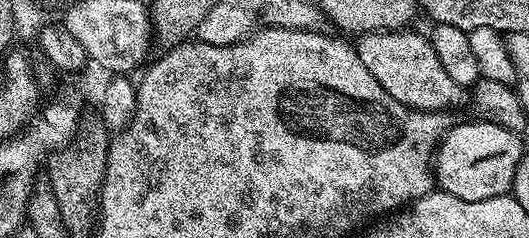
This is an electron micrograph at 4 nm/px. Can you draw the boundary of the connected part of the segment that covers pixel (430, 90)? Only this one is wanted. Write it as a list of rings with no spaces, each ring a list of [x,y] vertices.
[[[414,28],[394,29],[388,33],[365,33],[358,38],[357,48],[361,63],[365,63],[365,67],[369,67],[369,75],[373,75],[373,79],[377,79],[377,83],[381,83],[381,87],[385,87],[385,91],[393,99],[397,99],[397,103],[401,103],[410,109],[420,109],[423,113],[443,113],[447,109],[455,109],[459,104],[464,104],[465,89],[459,86],[449,77],[441,65],[441,59],[437,57],[437,53],[431,46],[430,40],[426,36],[423,37],[419,33],[414,33]]]

